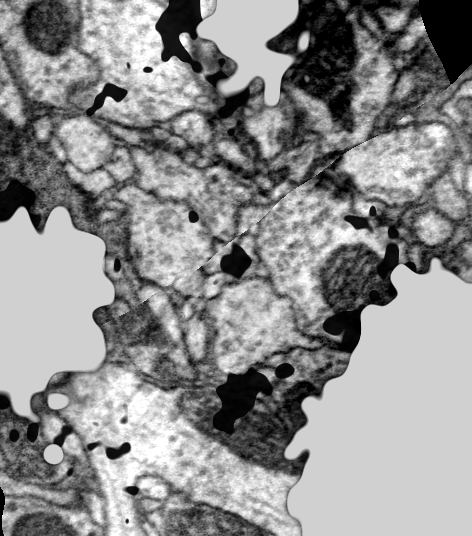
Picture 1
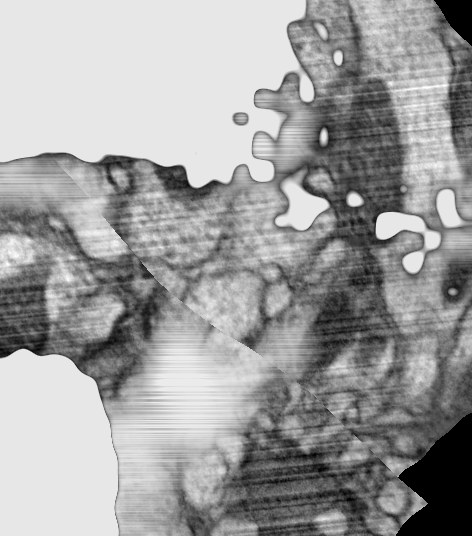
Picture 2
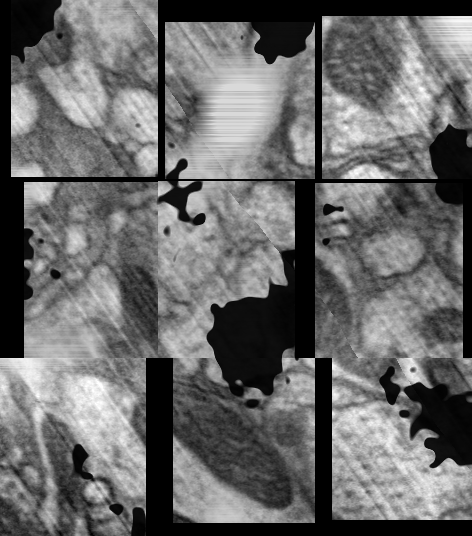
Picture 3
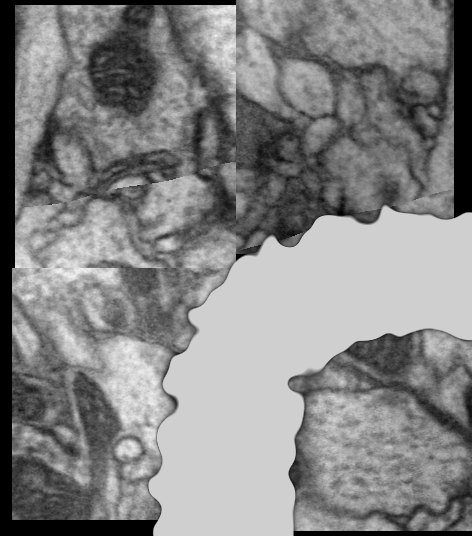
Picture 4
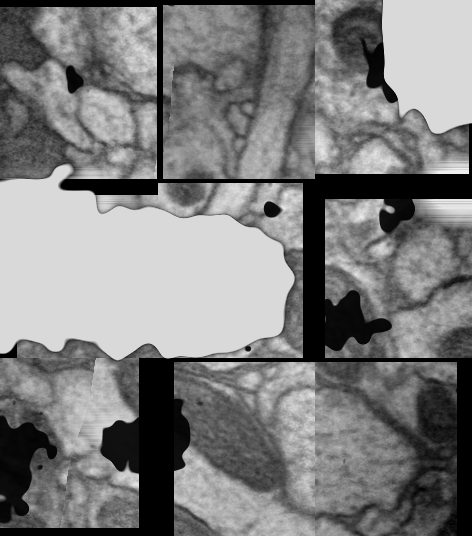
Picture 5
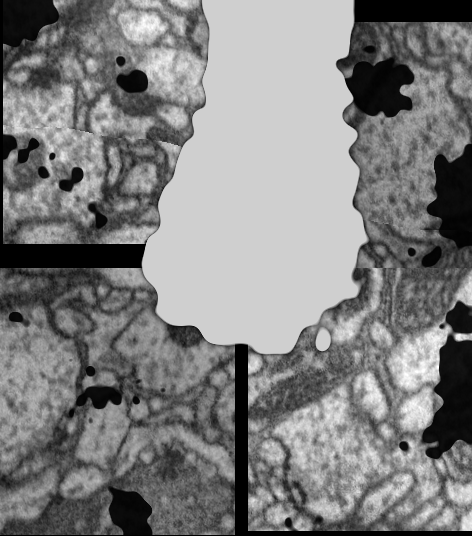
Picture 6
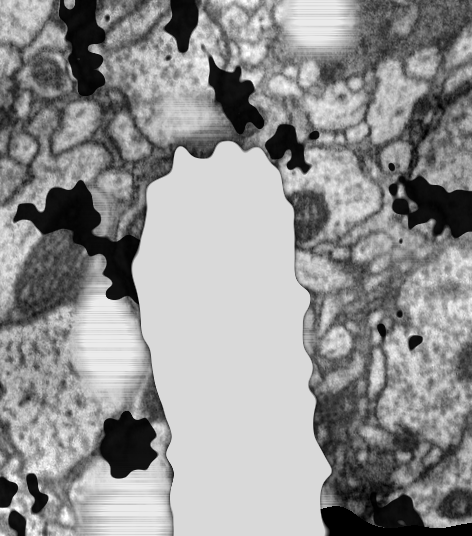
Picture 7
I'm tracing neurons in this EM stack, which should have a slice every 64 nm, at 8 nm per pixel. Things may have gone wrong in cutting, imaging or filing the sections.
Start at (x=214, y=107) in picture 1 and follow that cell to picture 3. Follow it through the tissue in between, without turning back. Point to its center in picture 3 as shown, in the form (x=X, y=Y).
(x=179, y=26)

